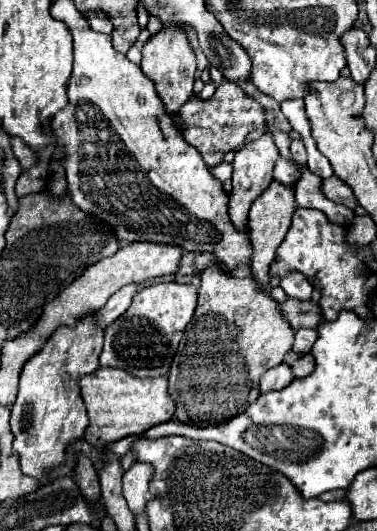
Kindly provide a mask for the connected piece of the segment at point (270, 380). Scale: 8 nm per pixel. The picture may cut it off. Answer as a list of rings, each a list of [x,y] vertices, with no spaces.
[[[288,362],[278,364],[276,368],[270,368],[268,372],[264,372],[262,380],[260,380],[260,390],[262,392],[270,392],[270,390],[282,390],[284,386],[288,386],[294,380],[292,368]]]

